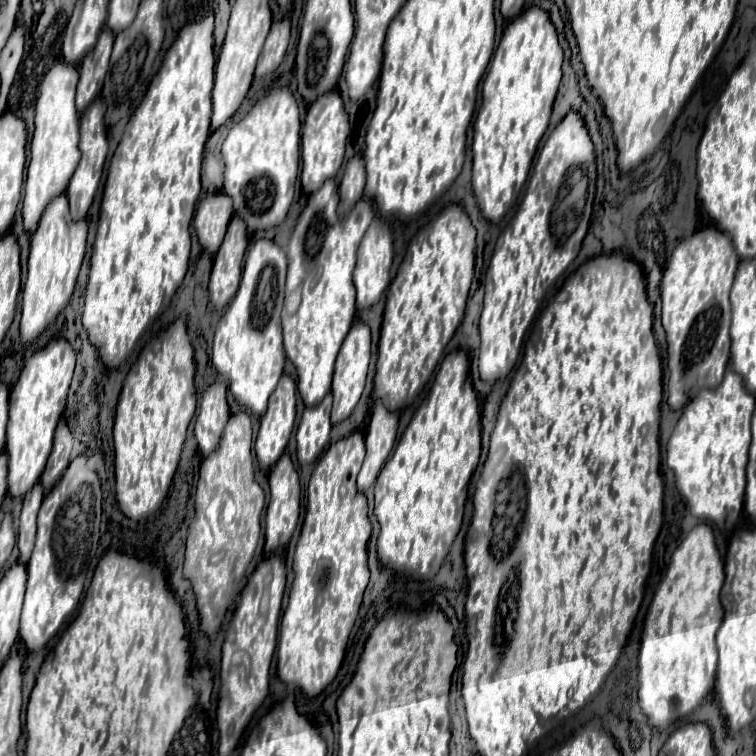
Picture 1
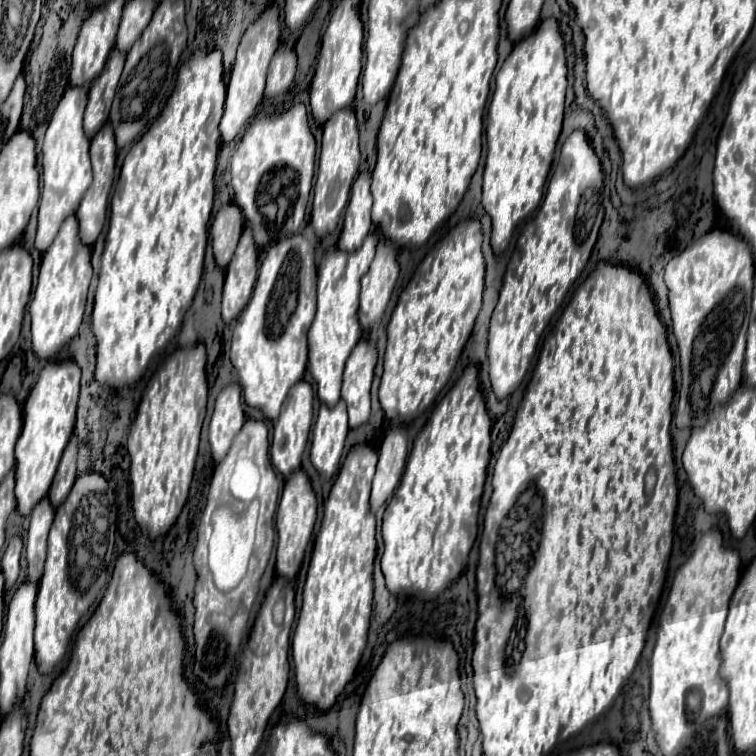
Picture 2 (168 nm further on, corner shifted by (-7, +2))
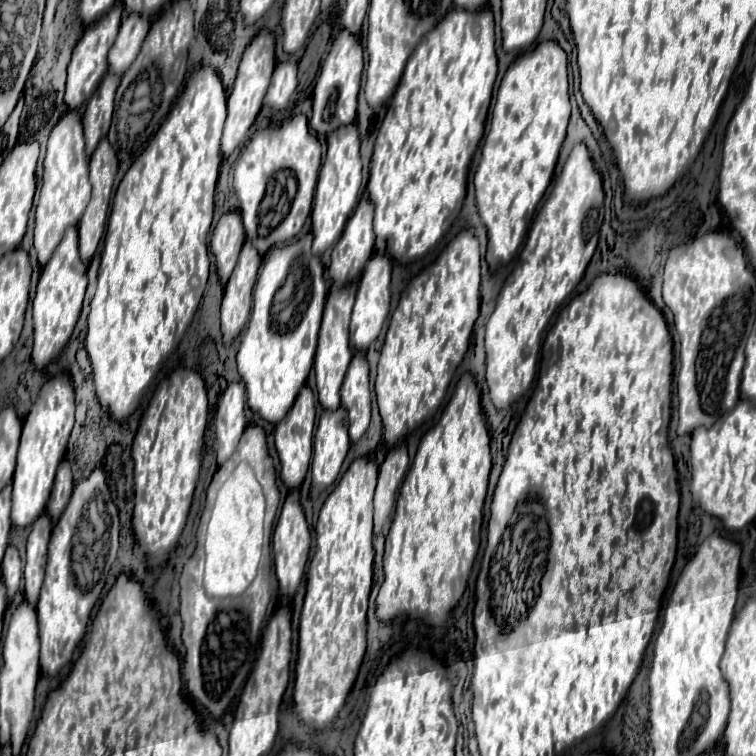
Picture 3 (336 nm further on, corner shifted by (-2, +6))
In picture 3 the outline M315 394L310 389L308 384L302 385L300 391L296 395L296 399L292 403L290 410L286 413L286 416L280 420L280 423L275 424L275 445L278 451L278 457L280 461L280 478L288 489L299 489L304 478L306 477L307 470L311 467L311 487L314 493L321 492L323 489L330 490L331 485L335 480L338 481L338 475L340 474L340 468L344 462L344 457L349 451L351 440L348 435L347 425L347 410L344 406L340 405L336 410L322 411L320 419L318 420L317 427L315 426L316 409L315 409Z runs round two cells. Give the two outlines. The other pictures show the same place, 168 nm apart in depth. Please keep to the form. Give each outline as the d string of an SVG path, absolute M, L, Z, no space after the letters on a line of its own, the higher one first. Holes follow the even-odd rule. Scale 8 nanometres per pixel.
M308 384L302 385L286 416L275 424L275 445L280 461L280 478L288 489L299 489L307 470L311 465L313 454L313 437L315 433L315 394Z
M340 405L336 410L324 409L318 420L318 425L315 427L313 437L313 454L310 467L312 470L311 487L314 493L321 492L323 489L330 490L334 481L338 481L340 468L342 468L344 457L346 457L350 445L346 408Z

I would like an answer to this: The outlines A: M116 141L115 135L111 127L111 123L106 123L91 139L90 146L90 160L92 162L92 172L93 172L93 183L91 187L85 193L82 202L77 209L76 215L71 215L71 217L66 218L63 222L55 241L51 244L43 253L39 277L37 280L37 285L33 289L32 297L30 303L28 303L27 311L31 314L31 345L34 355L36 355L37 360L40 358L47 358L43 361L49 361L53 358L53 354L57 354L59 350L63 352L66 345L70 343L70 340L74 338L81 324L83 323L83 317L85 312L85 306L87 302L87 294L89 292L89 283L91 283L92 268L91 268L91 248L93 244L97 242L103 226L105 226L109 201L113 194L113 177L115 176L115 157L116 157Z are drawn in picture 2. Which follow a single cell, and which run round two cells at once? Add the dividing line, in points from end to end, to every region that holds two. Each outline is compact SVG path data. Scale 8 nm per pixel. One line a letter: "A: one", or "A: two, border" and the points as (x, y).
A: two, border (76, 215), (78, 236), (89, 247)

